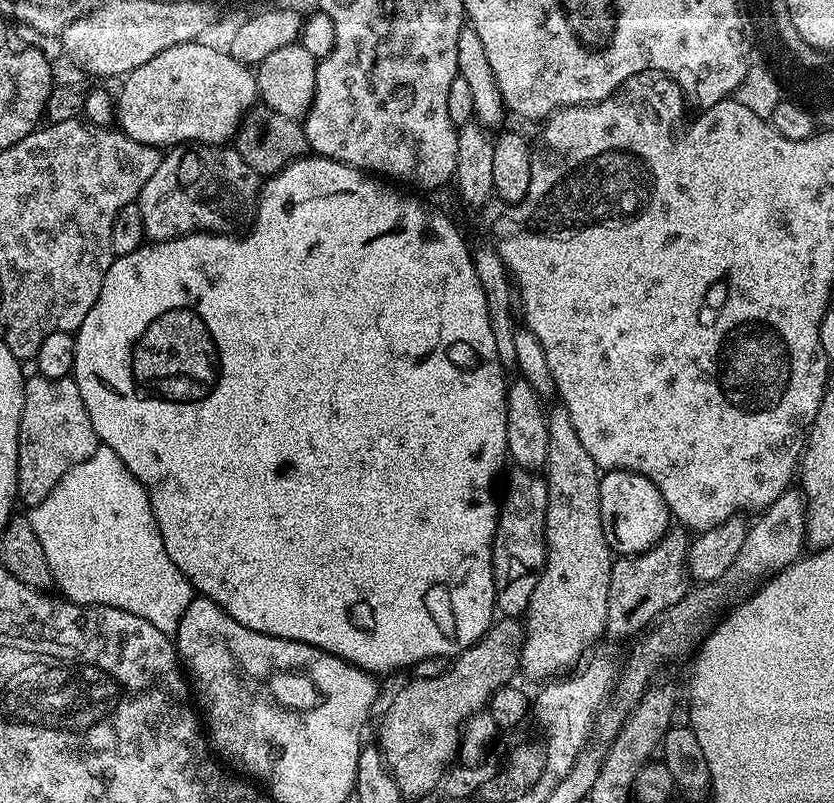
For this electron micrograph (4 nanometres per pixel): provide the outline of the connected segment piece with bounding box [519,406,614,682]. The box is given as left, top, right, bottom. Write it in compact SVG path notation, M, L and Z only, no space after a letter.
M563 406L547 413L550 450L546 465L546 483L548 485L548 509L546 510L546 542L548 559L539 573L534 590L526 597L528 613L522 619L525 631L524 642L520 645L521 673L525 672L532 680L547 682L559 678L569 670L575 669L585 659L588 647L599 636L605 635L607 626L607 595L609 593L610 574L614 563L614 553L608 547L606 534L602 530L600 513L601 469L596 467L594 458L586 454L586 446L578 438L578 430L570 420L570 414Z

